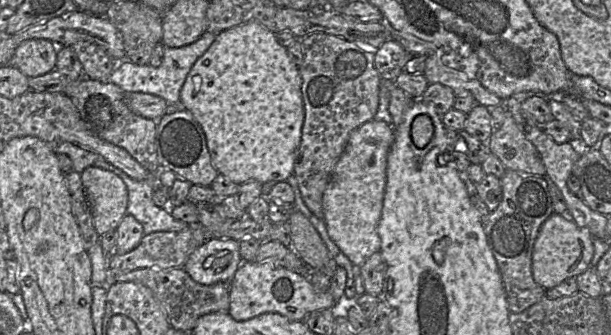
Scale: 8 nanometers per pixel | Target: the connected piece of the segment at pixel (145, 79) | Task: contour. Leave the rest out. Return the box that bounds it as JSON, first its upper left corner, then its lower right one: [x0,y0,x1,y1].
[107,32,216,108]

